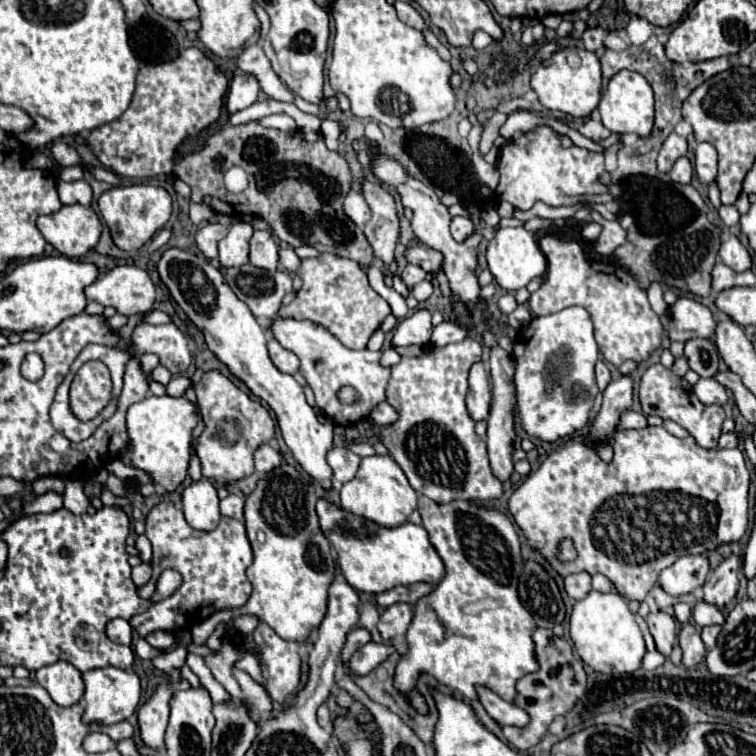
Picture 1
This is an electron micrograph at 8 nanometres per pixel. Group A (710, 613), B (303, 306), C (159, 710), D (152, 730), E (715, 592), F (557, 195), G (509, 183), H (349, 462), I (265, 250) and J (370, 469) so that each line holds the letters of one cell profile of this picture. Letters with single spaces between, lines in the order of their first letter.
A
B
C D
E
F G
H
I
J

